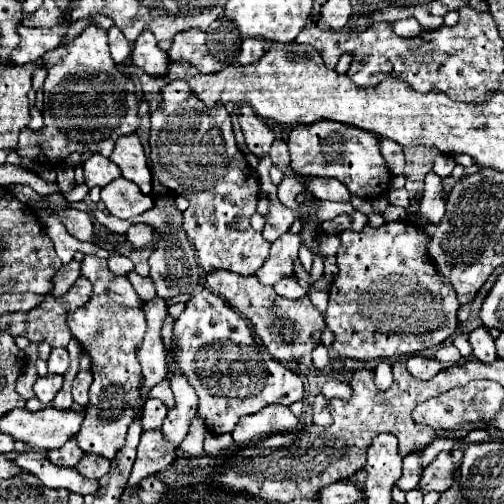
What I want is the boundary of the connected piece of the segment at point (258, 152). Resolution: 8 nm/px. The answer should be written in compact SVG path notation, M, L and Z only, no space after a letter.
M240 107L238 121L240 121L242 133L244 133L246 149L250 153L254 153L258 159L266 157L276 139L274 131L262 121L262 117L256 117L256 113L252 113L252 109L248 109L248 107Z

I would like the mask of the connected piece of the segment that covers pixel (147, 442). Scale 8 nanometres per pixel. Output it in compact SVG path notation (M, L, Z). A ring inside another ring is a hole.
M144 431L138 445L138 457L134 461L134 469L130 473L130 481L126 485L122 501L130 501L142 479L150 475L158 475L174 459L176 459L176 453L168 449L168 441L164 441L162 431Z

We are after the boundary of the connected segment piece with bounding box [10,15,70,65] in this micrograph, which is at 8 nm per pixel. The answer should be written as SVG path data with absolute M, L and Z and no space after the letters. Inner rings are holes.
M66 15L58 27L50 27L50 29L42 29L42 27L18 27L20 33L20 45L16 47L16 51L10 53L10 61L14 65L26 65L32 61L42 59L42 55L50 49L56 49L64 43L66 31L68 31L68 21L70 17Z

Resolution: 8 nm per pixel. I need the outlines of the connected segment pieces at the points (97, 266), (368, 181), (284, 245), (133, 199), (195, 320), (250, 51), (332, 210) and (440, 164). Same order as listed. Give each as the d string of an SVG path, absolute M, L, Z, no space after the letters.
M86 255L82 261L81 275L94 285L94 293L80 309L68 313L66 321L72 335L92 355L94 381L90 385L90 401L78 433L78 445L84 453L112 459L124 445L128 425L142 413L140 385L144 379L140 373L140 363L136 361L136 345L140 345L140 337L144 337L147 323L140 311L142 301L138 299L130 281L110 273L106 259Z
M320 119L312 125L296 125L288 135L288 149L292 169L298 175L334 177L342 181L352 195L358 197L376 197L388 191L390 171L380 153L380 139L374 133L352 125L340 125L336 121Z
M294 233L280 235L272 243L268 259L264 261L260 271L256 271L258 279L264 285L274 285L280 279L294 277L294 261L298 259L298 247L300 247L298 235L294 235Z
M116 177L102 187L102 201L106 209L118 219L132 219L154 207L154 199L140 193L140 189L124 177Z
M200 289L196 295L192 295L192 299L186 303L186 311L174 321L174 347L166 359L168 367L170 361L174 361L180 367L182 375L186 375L192 389L196 389L198 393L196 413L198 417L204 419L206 427L216 435L232 433L240 417L258 413L270 403L292 405L294 401L300 401L304 395L304 385L300 377L286 365L274 361L272 355L264 351L262 345L256 341L252 329L248 327L248 321L244 321L244 317L232 311L232 307L226 301L222 301L218 295L210 293L208 289Z
M254 37L244 39L244 41L242 41L242 51L240 51L242 55L240 55L238 63L248 65L248 63L258 61L258 59L264 55L264 45L266 45L264 39L254 39Z
M320 201L320 211L318 211L318 217L320 221L330 221L342 213L352 213L354 207L350 203L330 203L330 201Z
M440 153L440 155L436 157L434 171L436 171L440 177L446 177L446 175L452 173L454 165L456 165L456 163L454 163L454 157L452 157L452 155L448 155L448 153Z

